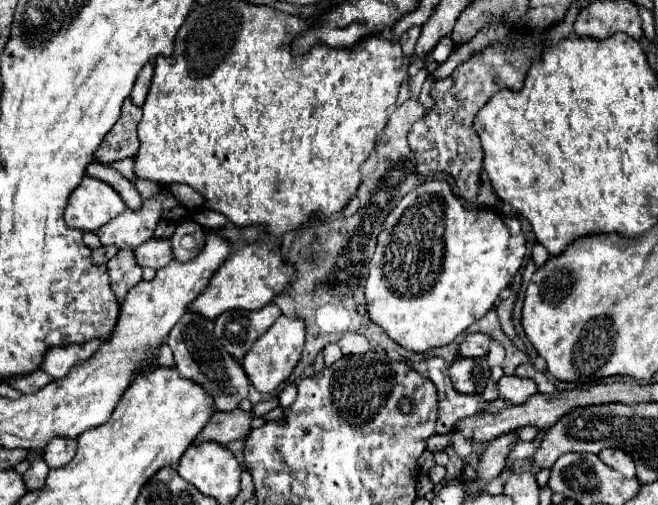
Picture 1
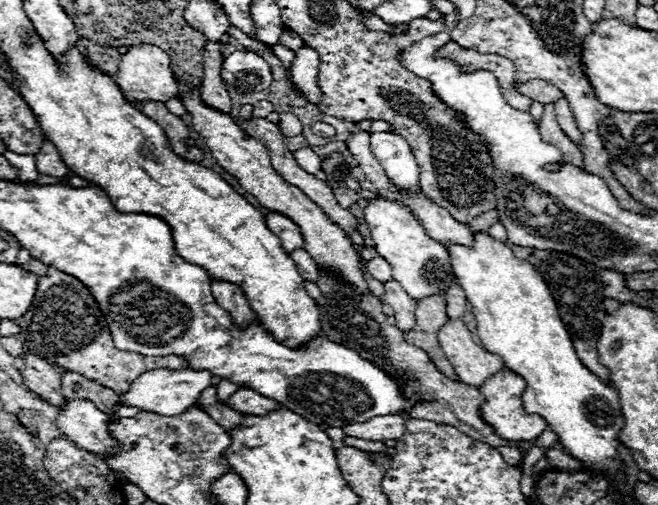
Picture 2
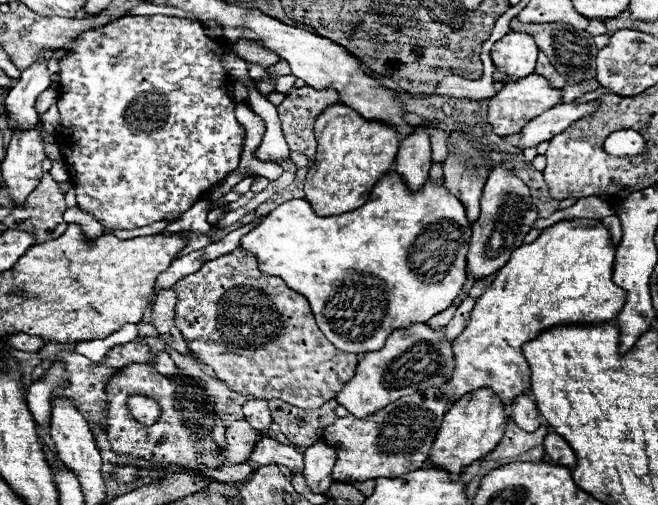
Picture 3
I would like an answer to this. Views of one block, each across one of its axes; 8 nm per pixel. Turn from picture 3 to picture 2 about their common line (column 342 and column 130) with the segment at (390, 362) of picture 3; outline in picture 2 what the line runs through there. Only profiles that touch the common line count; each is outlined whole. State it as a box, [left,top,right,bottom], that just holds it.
[120,370,212,416]

